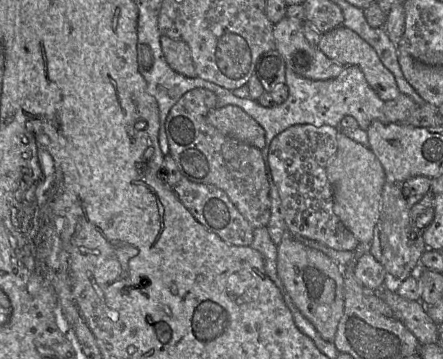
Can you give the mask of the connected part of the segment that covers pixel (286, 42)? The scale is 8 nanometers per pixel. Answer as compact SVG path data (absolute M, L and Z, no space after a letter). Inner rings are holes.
M285 16L273 26L276 49L282 55L286 68L311 80L337 77L346 66L329 59L312 46L303 34L302 23Z

